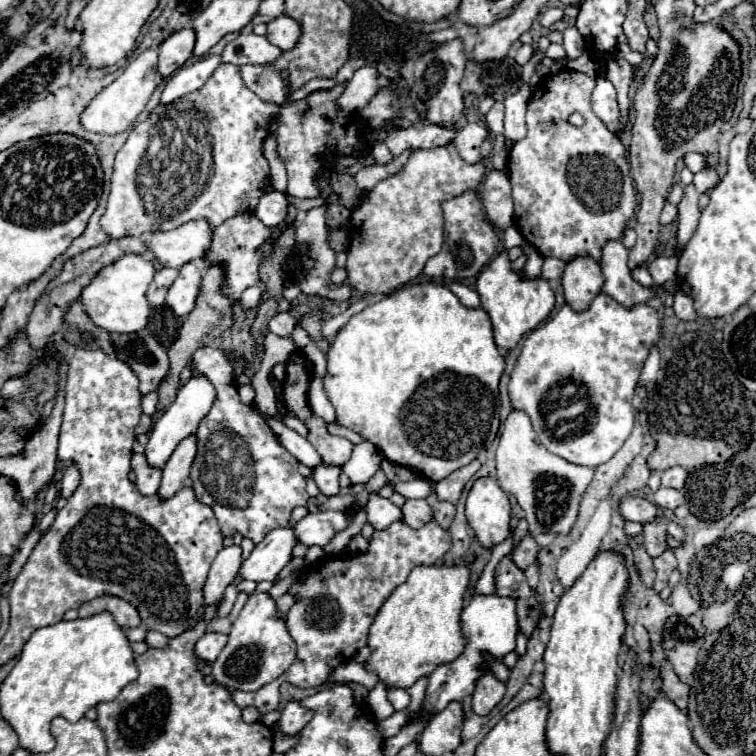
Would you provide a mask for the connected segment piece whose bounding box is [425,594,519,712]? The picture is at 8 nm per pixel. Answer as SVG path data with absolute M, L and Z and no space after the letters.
M473 596L469 606L463 610L461 622L463 634L465 634L465 650L449 664L441 664L431 676L425 696L425 710L441 712L449 702L463 700L465 696L473 694L475 682L489 670L489 664L485 660L485 652L491 654L497 660L503 660L509 652L515 650L515 638L519 632L517 624L517 600L515 598L503 598L503 596Z

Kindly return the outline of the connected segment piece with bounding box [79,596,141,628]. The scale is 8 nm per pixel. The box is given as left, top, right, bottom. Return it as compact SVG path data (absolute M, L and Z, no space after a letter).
M99 596L91 602L85 602L79 608L79 618L89 618L103 610L111 610L111 614L115 614L115 620L123 628L135 628L141 624L141 618L139 618L139 612L135 610L135 606L131 606L127 600L117 598L117 596Z

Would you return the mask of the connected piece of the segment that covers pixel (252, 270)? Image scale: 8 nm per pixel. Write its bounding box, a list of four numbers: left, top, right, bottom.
[207,214,273,300]

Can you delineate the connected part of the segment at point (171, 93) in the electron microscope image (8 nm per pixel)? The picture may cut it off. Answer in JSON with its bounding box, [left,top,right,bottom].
[161,54,221,104]

